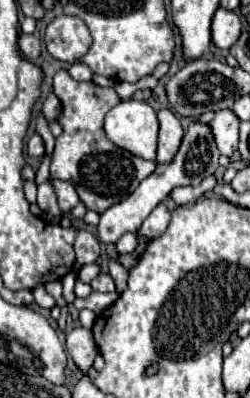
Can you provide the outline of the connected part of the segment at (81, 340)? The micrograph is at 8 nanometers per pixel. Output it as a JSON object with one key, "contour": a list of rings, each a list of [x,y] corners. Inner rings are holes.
{"contour":[[[75,327],[67,335],[67,351],[83,373],[87,373],[93,367],[93,359],[99,355],[97,345],[93,341],[93,333],[83,327]]]}

